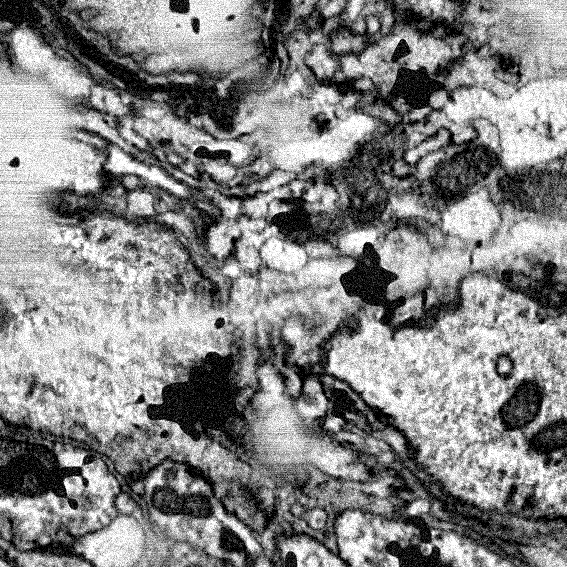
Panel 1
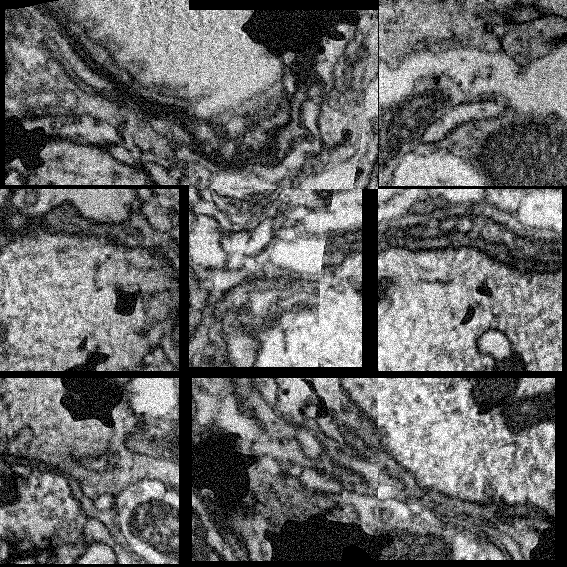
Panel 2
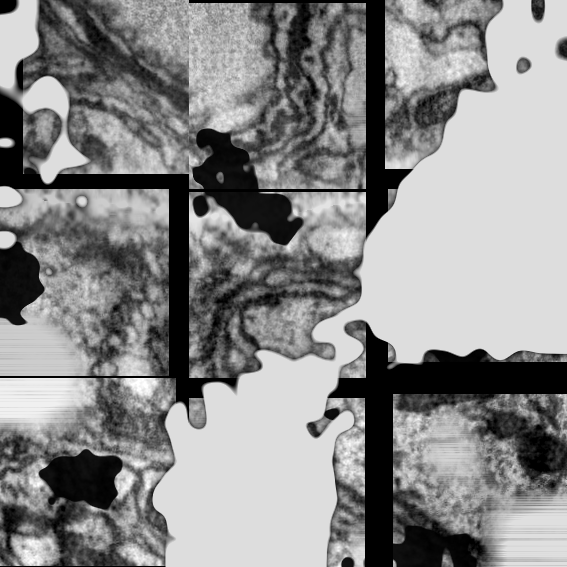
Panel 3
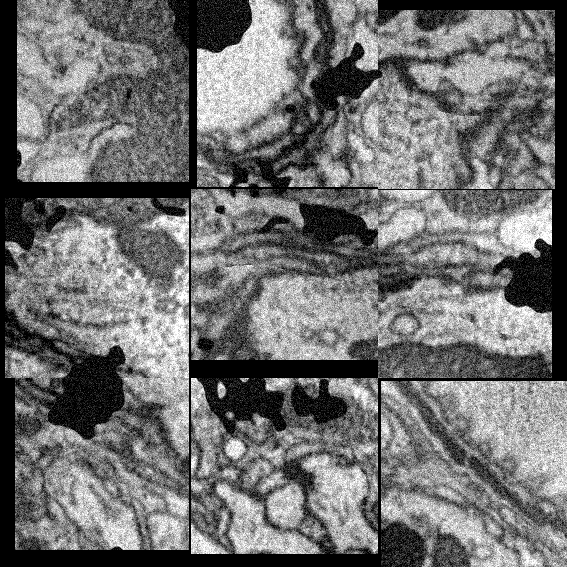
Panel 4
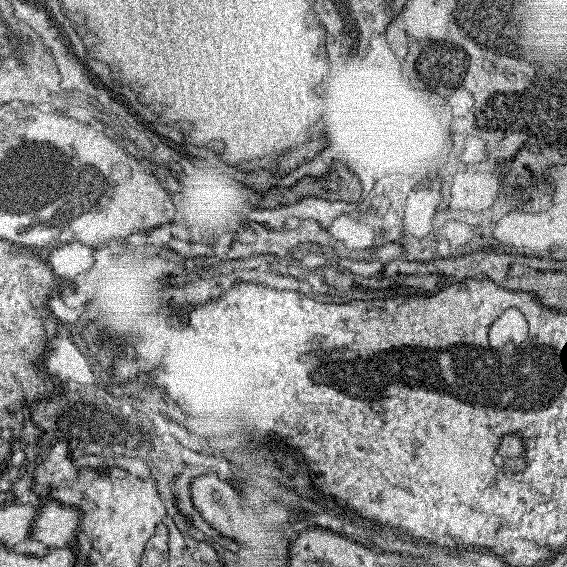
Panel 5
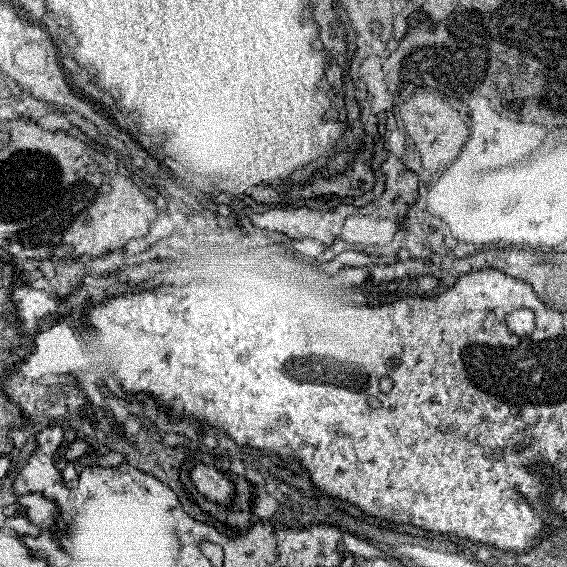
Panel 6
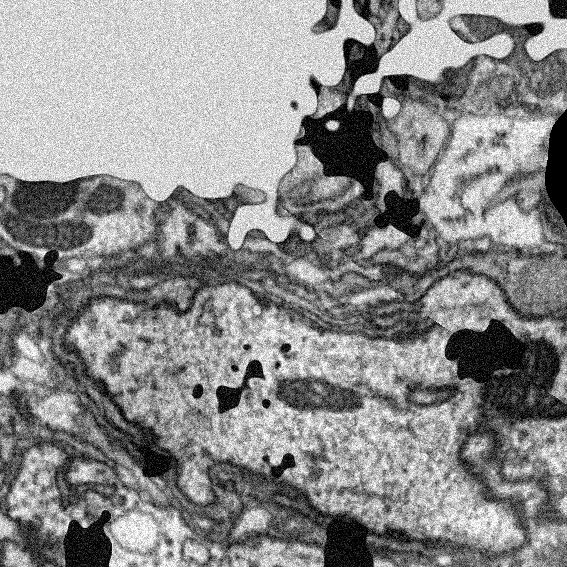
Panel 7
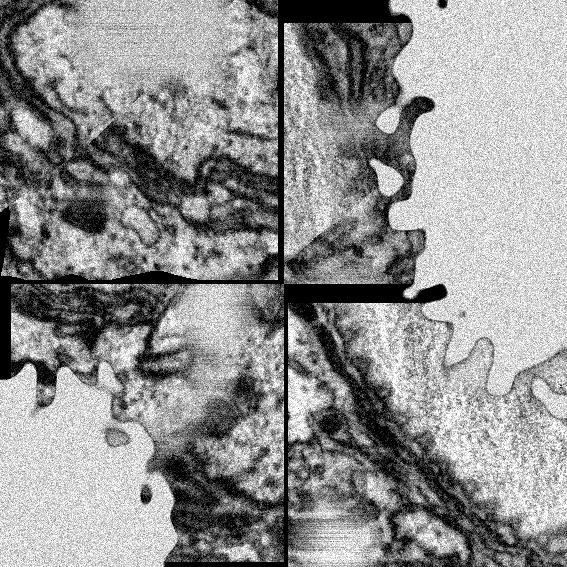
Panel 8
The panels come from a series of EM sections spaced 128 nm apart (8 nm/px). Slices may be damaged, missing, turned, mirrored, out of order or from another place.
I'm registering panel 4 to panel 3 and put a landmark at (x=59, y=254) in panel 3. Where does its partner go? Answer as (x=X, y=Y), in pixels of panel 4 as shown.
(x=414, y=75)

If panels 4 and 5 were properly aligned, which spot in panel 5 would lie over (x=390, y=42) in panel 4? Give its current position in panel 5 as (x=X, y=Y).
(x=45, y=224)

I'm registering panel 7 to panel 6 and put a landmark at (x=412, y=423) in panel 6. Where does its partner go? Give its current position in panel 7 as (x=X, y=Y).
(x=414, y=441)

